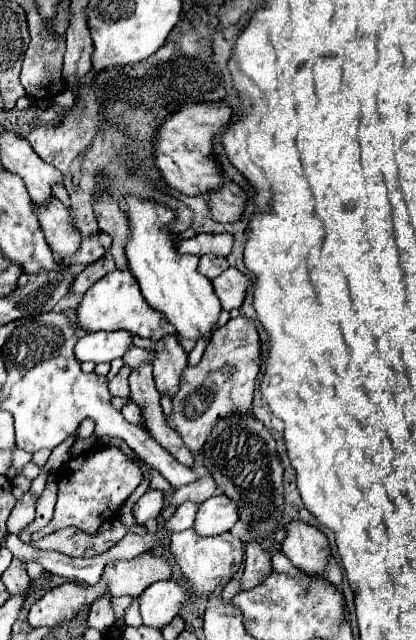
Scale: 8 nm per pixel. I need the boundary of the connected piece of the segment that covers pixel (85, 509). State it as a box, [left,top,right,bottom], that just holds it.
[31,447,143,541]

